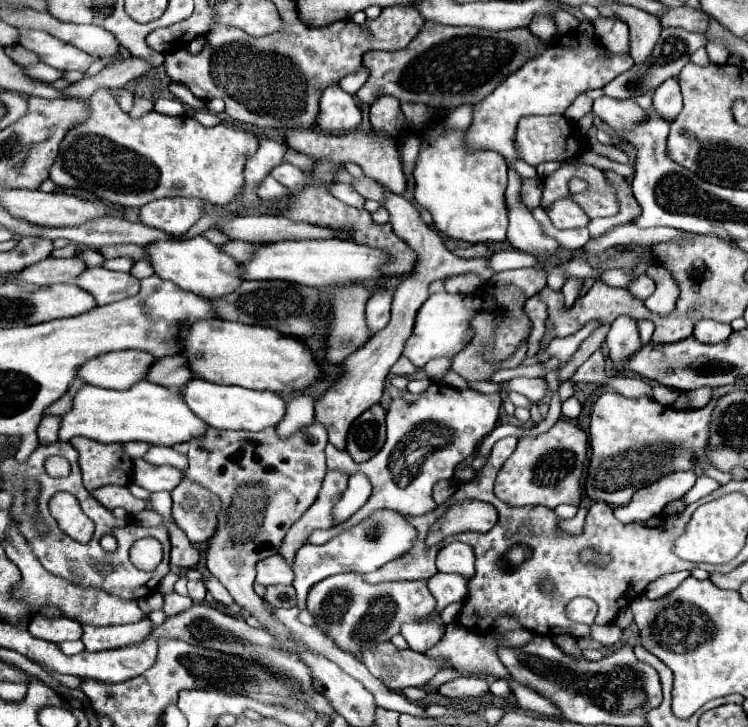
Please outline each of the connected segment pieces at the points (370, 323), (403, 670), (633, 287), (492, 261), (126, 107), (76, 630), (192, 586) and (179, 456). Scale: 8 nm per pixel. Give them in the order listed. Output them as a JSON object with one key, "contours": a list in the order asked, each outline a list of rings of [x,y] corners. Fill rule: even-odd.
{"contours":[[[[391,289],[375,291],[373,297],[367,301],[365,321],[367,321],[367,329],[369,329],[371,335],[375,335],[377,331],[385,329],[385,325],[389,323],[391,301],[393,301],[393,291]]],[[[389,641],[367,649],[367,653],[363,653],[363,663],[393,691],[405,687],[423,687],[443,665],[425,653],[415,653],[411,649],[401,651]]],[[[647,271],[635,273],[633,281],[627,285],[627,291],[629,291],[633,297],[645,301],[645,299],[655,291],[655,281],[653,281],[653,277],[647,275]]],[[[499,251],[489,257],[489,265],[493,271],[505,271],[505,269],[517,269],[517,267],[535,267],[539,259],[525,251]]],[[[125,89],[117,90],[117,100],[121,109],[129,113],[134,105],[134,94]]],[[[35,613],[35,623],[31,623],[29,633],[37,639],[47,639],[59,644],[81,639],[83,627],[79,621],[73,621],[67,617],[45,617],[41,613]]],[[[189,581],[187,585],[189,585],[189,595],[191,595],[191,599],[193,599],[195,603],[201,603],[201,601],[205,599],[205,593],[207,593],[203,581]]],[[[151,445],[151,449],[145,453],[145,459],[155,465],[175,465],[181,471],[185,471],[189,465],[183,453],[177,453],[173,447],[159,447],[159,445]]]]}

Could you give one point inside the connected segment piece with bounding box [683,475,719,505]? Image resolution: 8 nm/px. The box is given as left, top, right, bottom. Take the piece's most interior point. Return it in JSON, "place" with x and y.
{"place":[705,485]}

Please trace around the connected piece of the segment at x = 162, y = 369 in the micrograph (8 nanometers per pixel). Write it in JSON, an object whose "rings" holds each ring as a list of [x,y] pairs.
{"rings":[[[185,355],[157,359],[147,375],[149,381],[155,381],[159,385],[167,385],[169,389],[185,387],[193,377],[195,375],[193,375],[193,371],[189,367],[189,359]]]}

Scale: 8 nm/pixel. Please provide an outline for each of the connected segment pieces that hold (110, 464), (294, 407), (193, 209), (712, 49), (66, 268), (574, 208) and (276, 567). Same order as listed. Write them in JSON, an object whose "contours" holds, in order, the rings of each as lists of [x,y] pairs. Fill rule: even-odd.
{"contours":[[[[73,437],[71,443],[79,449],[79,465],[89,491],[101,487],[101,483],[129,485],[133,461],[125,455],[121,445],[107,445],[87,437]]],[[[307,393],[293,395],[287,401],[287,417],[277,425],[277,435],[287,439],[293,433],[309,427],[313,421],[313,399]]],[[[159,199],[141,207],[139,219],[147,227],[163,229],[171,235],[183,235],[205,213],[205,201],[199,199]]],[[[707,43],[707,53],[709,53],[709,59],[713,61],[713,63],[717,63],[717,65],[723,65],[723,63],[727,63],[727,49],[723,49],[723,45],[719,45],[719,43]]],[[[47,257],[19,273],[19,281],[35,285],[55,285],[55,283],[75,283],[75,279],[85,271],[81,257],[55,259]]],[[[563,197],[551,203],[547,213],[557,229],[577,229],[577,227],[587,227],[589,223],[585,211],[571,197]]],[[[283,555],[267,557],[267,559],[259,561],[259,565],[257,565],[257,583],[265,585],[265,587],[275,585],[275,583],[291,585],[293,579],[295,579],[295,575],[293,575],[291,563]]]]}

